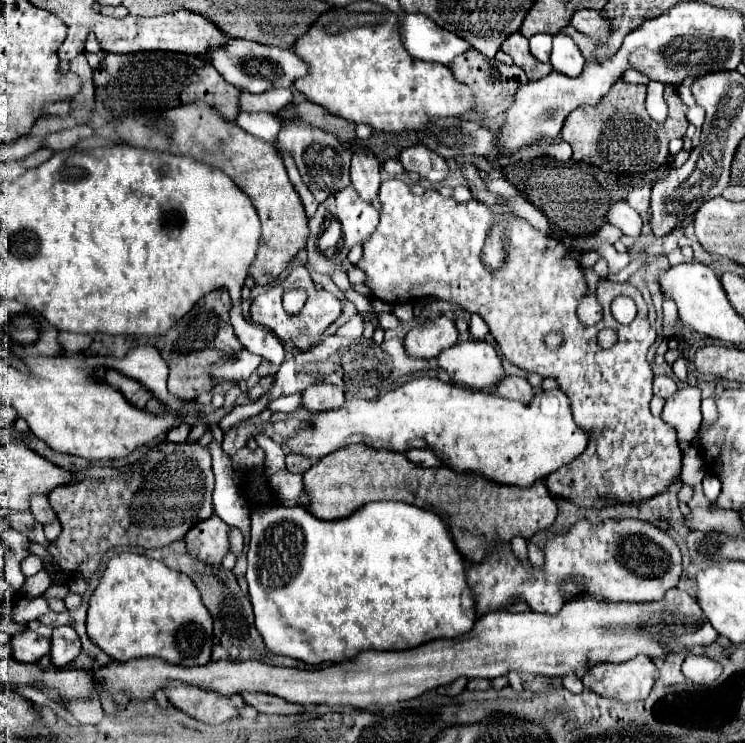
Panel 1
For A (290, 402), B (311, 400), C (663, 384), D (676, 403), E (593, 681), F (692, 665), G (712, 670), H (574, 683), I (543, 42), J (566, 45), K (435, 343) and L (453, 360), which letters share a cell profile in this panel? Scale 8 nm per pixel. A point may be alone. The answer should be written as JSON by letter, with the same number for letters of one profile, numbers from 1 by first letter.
{"A":1,"B":2,"C":3,"D":4,"E":5,"F":6,"G":6,"H":7,"I":8,"J":9,"K":10,"L":11}

